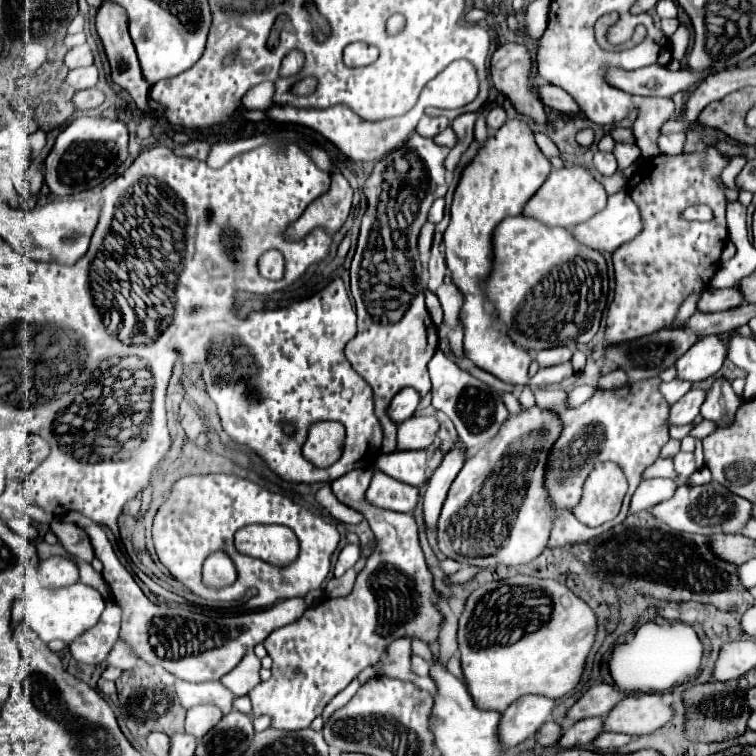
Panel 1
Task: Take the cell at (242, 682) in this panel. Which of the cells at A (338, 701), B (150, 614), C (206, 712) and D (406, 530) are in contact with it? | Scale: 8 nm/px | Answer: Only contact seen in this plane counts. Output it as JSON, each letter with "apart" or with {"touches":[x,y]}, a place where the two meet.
{"A":"apart","B":{"touches":[237,664]},"C":"apart","D":{"touches":[252,687]}}

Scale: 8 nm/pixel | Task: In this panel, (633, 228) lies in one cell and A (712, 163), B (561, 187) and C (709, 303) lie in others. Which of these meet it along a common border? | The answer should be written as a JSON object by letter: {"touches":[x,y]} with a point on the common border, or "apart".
{"A":{"touches":[640,218]},"B":{"touches":[592,215]},"C":"apart"}

